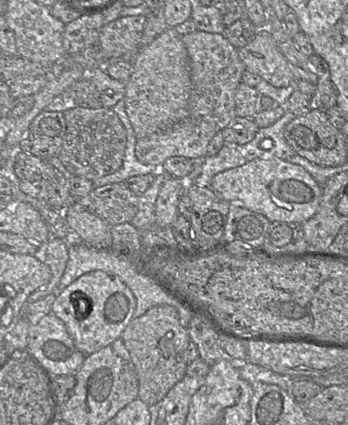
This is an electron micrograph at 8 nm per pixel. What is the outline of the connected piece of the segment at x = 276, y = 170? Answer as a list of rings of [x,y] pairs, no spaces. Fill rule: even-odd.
[[[280,158],[253,159],[241,166],[216,174],[210,186],[232,204],[243,204],[270,222],[303,224],[320,207],[321,186],[300,165]]]

